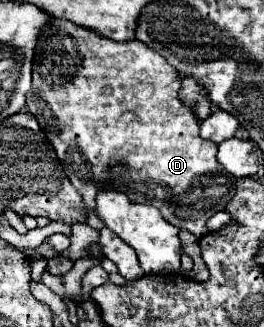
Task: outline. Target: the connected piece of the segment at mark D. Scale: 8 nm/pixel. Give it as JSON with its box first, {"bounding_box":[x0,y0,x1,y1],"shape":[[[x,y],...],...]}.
{"bounding_box":[27,18,235,236],"shape":[[[51,18],[39,32],[35,56],[33,56],[33,88],[27,94],[27,110],[37,118],[41,130],[51,142],[67,178],[81,192],[83,202],[89,210],[95,208],[95,196],[105,186],[109,168],[117,164],[127,166],[125,182],[123,176],[111,186],[119,188],[135,204],[151,204],[161,216],[187,230],[195,236],[207,234],[205,222],[225,210],[235,194],[235,178],[227,174],[215,154],[217,144],[199,138],[199,122],[183,102],[179,102],[177,92],[181,78],[175,76],[167,60],[151,50],[149,46],[129,40],[115,42],[99,38],[91,30],[83,30],[67,20]]]}

